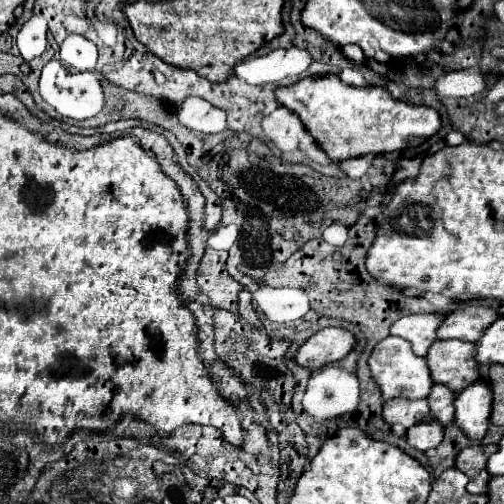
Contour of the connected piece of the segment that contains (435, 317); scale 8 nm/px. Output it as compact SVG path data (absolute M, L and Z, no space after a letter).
M420 313L420 315L408 315L402 317L392 325L392 335L400 335L412 343L412 349L416 355L424 357L436 341L436 329L440 327L440 321L444 321L444 315L440 313Z

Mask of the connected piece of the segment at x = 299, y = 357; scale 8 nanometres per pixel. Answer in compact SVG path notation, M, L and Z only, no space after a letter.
M326 327L314 333L296 353L296 361L308 369L320 369L344 359L356 347L356 337L342 327Z

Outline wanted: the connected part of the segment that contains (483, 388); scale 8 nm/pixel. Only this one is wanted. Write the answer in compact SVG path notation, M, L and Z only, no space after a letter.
M476 381L456 395L456 423L470 439L484 439L490 413L492 413L492 389L486 381Z

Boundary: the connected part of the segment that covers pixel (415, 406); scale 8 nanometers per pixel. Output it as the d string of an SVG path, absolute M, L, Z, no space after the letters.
M392 399L384 403L384 419L386 423L394 425L400 423L404 427L412 427L430 417L428 401L426 399Z

